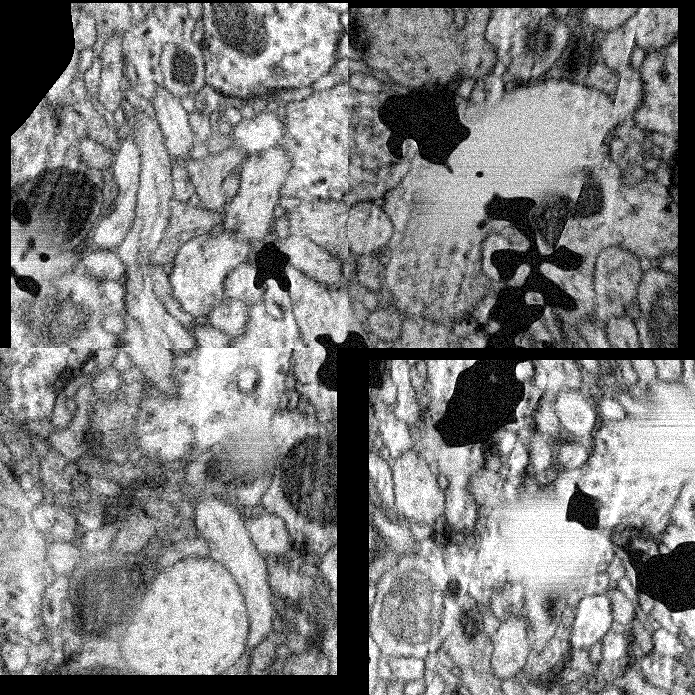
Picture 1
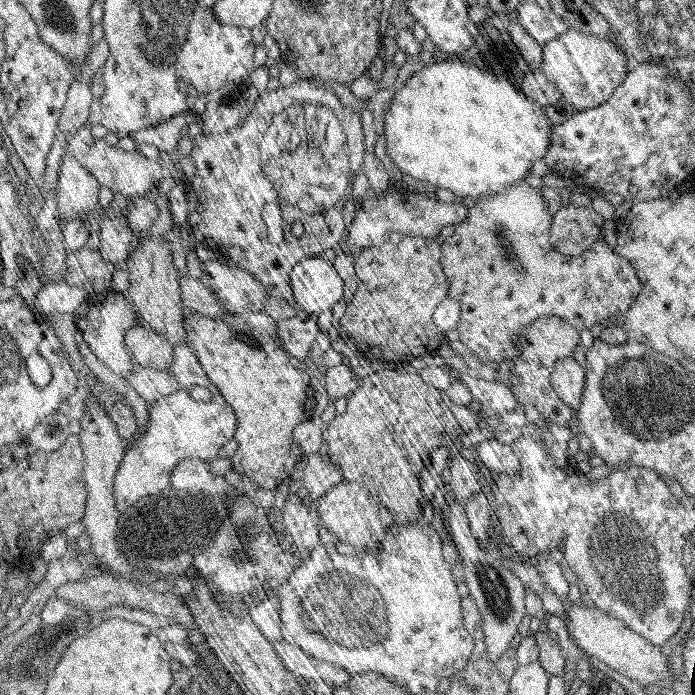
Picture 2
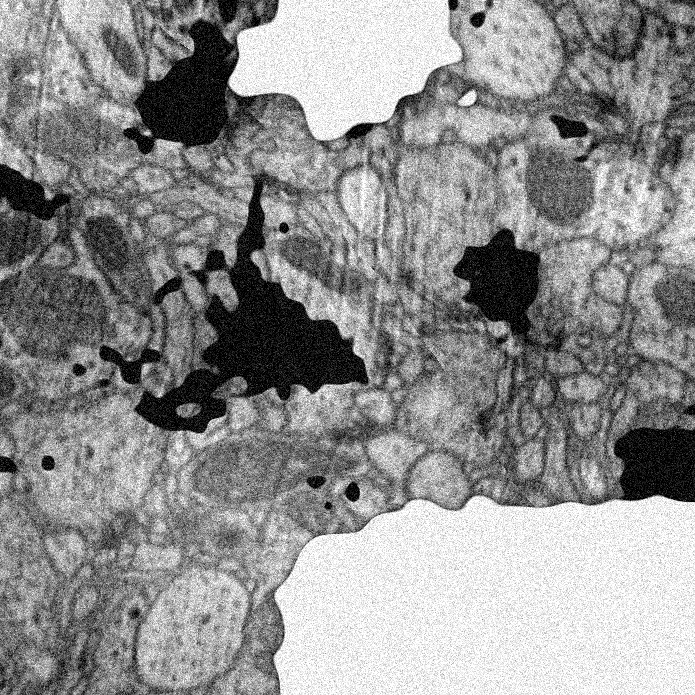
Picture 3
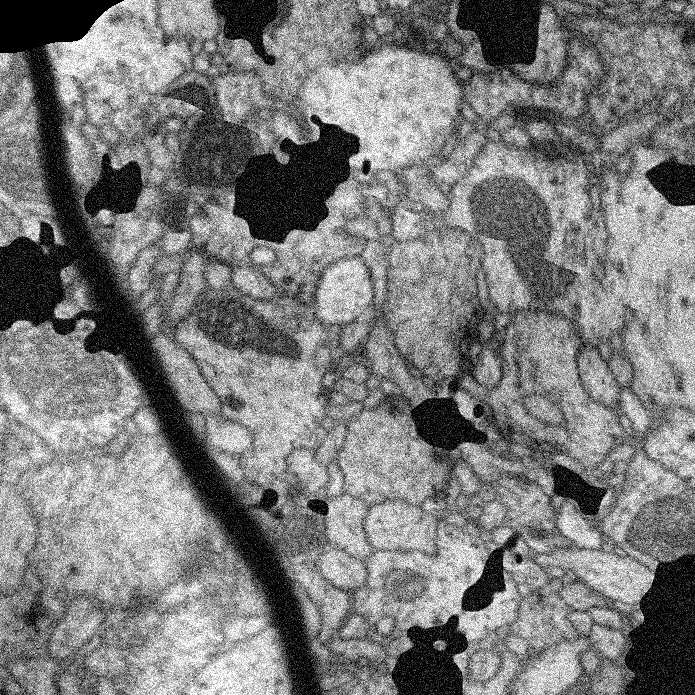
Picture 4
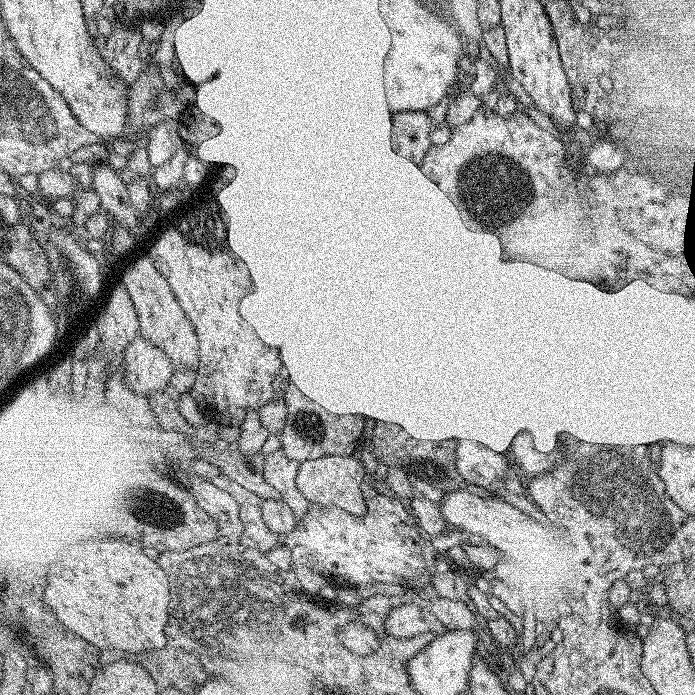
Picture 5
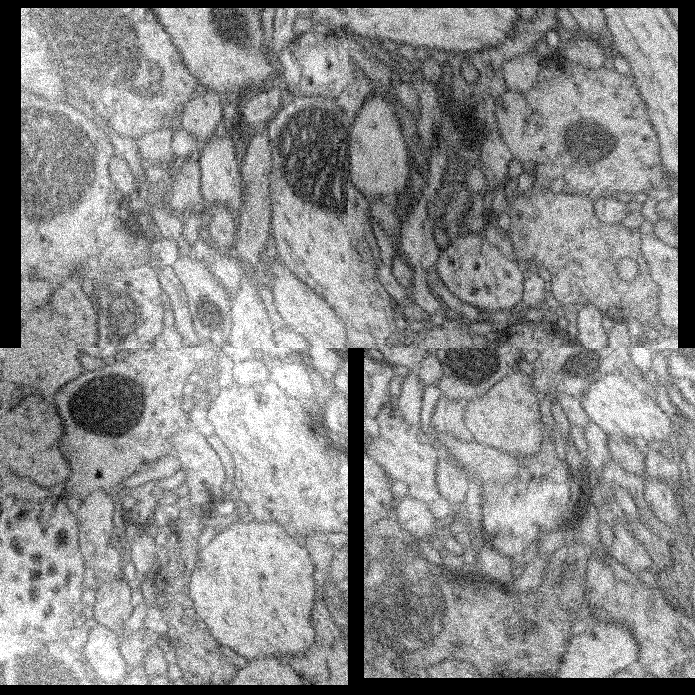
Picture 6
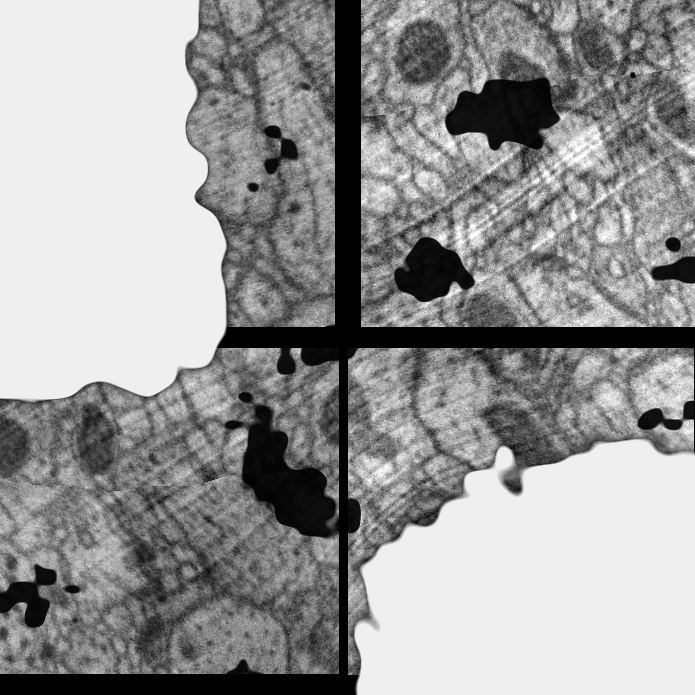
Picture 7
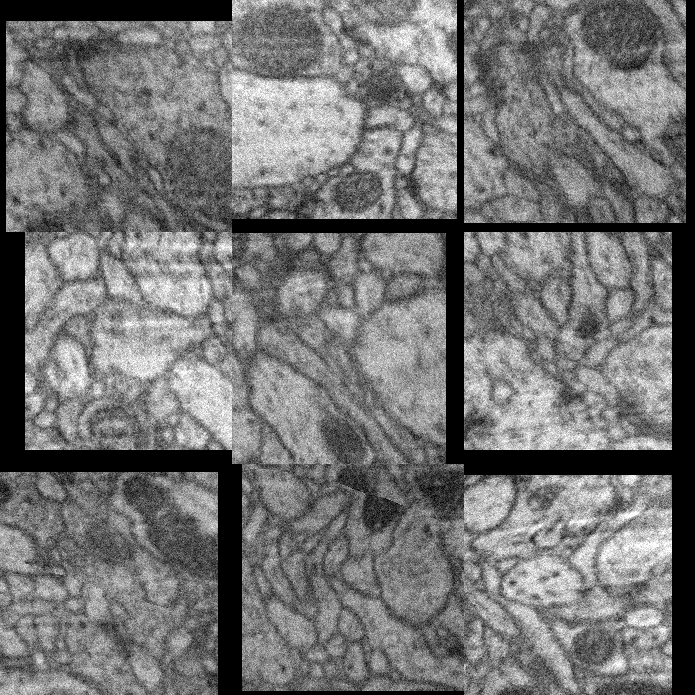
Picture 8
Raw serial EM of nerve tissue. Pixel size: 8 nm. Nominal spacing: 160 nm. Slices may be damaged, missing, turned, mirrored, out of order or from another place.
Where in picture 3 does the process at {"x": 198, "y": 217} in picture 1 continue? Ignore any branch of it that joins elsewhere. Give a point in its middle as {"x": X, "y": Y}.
{"x": 165, "y": 224}

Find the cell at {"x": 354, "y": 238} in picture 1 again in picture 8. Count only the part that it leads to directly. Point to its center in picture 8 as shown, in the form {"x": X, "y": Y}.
{"x": 486, "y": 503}

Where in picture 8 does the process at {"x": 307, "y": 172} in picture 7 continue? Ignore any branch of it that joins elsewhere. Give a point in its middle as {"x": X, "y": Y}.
{"x": 162, "y": 246}

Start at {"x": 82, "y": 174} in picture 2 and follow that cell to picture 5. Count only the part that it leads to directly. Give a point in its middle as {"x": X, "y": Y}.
{"x": 114, "y": 193}

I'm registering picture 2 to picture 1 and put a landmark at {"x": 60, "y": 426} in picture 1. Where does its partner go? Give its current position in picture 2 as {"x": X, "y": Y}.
{"x": 7, "y": 481}

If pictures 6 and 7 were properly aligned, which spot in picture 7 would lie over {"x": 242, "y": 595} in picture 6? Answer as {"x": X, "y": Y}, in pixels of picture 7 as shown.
{"x": 216, "y": 665}

